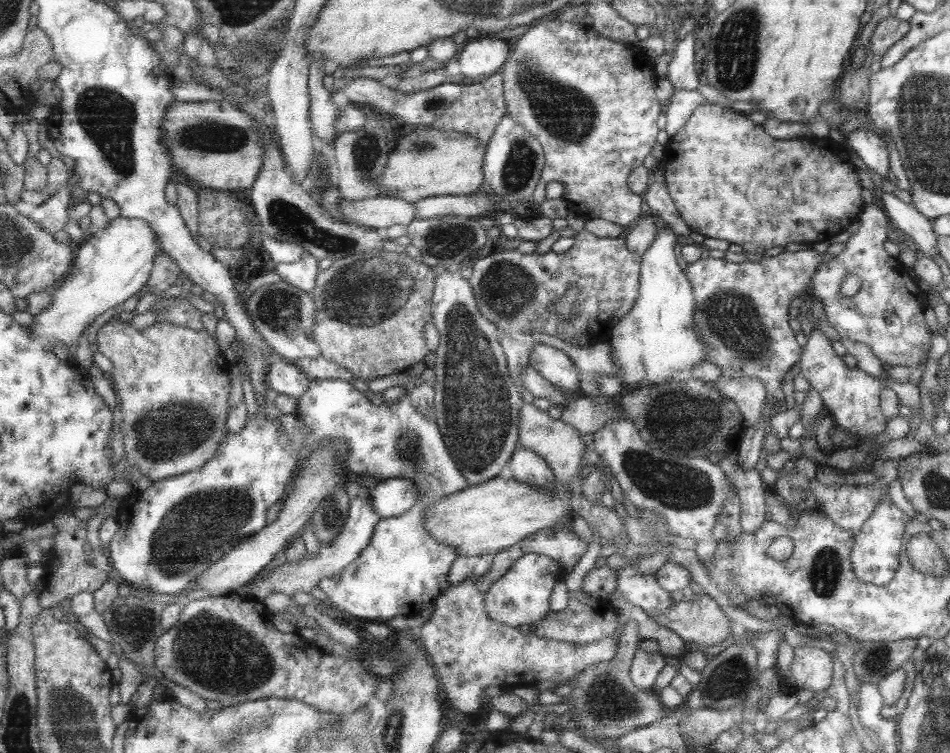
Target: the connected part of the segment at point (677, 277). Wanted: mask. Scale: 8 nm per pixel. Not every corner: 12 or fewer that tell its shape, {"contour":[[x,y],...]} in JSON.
{"contour":[[655,234],[609,332],[625,392],[706,361],[692,288]]}

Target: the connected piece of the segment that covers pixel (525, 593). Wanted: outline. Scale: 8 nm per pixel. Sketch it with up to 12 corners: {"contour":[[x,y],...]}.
{"contour":[[521,555],[486,590],[485,611],[511,628],[550,611],[566,573],[549,557]]}

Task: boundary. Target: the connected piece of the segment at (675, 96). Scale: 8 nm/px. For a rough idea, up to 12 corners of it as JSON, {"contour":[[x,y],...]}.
{"contour":[[675,89],[663,107],[671,136],[706,100],[695,89]]}

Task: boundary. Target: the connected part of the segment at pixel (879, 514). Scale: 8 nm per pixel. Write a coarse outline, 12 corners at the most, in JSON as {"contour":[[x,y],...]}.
{"contour":[[887,494],[853,535],[857,580],[883,586],[909,520]]}

